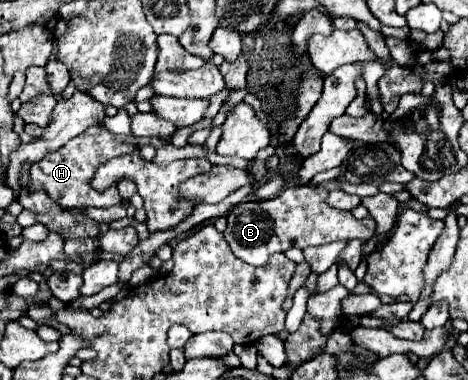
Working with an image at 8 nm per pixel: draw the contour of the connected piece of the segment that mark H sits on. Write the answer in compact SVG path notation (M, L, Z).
M104 125L88 127L80 137L74 137L72 141L68 141L60 151L48 153L48 157L44 157L44 161L38 161L36 165L32 165L30 167L30 185L32 185L32 189L48 191L52 195L52 199L58 201L66 209L78 209L78 207L86 207L86 205L92 205L92 207L118 205L122 199L120 199L116 187L110 187L104 193L96 193L92 189L90 181L92 181L98 165L106 163L112 157L130 153L134 149L136 149L136 145L118 143Z

